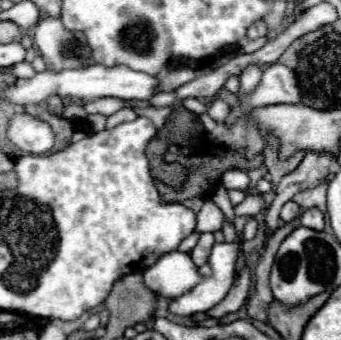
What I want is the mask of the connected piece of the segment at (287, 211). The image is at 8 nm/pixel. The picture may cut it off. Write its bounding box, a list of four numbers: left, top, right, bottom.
[281,200,301,222]

